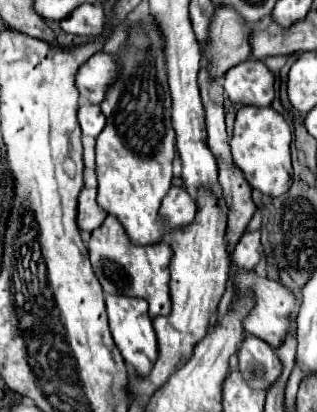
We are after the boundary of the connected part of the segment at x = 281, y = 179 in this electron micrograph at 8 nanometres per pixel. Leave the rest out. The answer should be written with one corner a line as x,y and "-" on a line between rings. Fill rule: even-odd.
241,107
237,111
235,129
231,137
231,155
235,165
243,171
245,179
249,179
249,185
253,189
259,189
263,195
279,197
291,187
291,141
293,131
289,123
273,107

